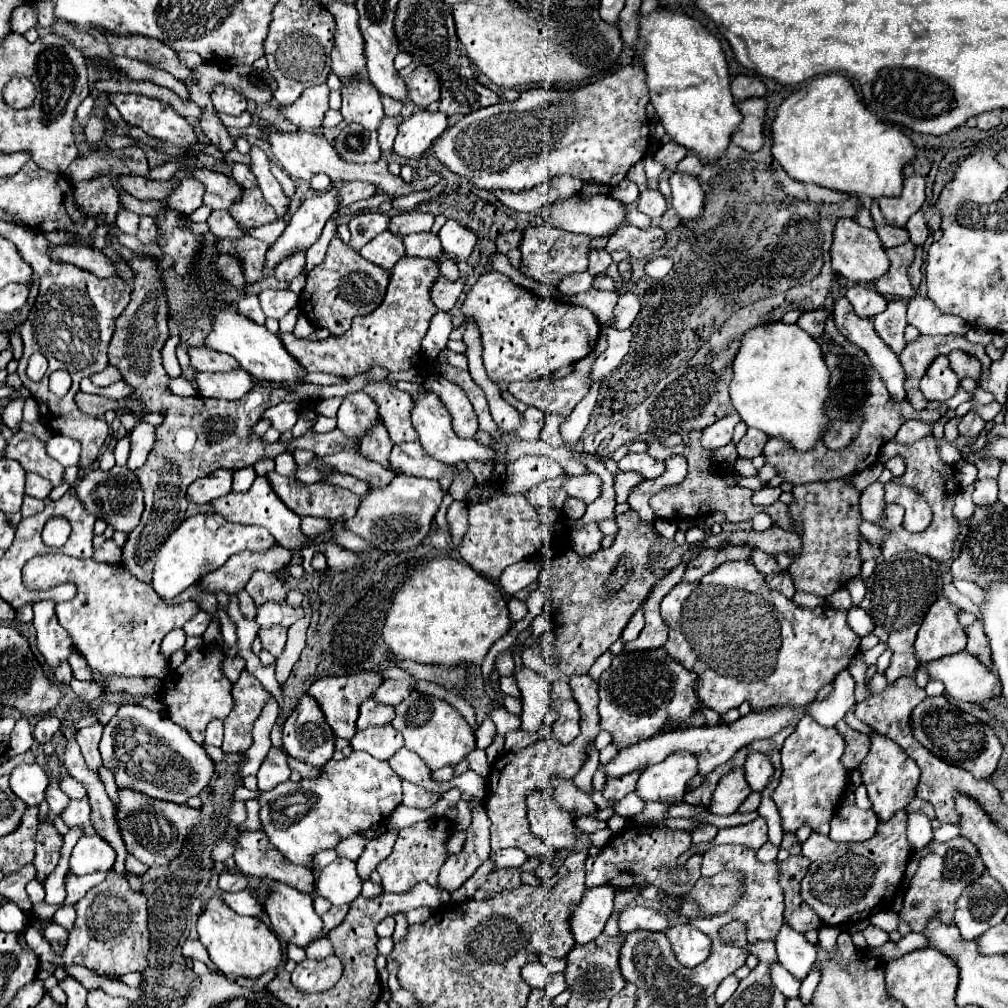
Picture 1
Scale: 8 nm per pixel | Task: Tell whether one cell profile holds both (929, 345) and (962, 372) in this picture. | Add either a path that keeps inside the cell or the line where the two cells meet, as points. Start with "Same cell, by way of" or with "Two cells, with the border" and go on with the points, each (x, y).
Two cells, with the border (948, 355), (953, 350), (959, 349), (963, 352), (968, 352), (969, 354), (976, 356), (979, 359), (979, 362), (981, 362), (982, 364), (981, 378)

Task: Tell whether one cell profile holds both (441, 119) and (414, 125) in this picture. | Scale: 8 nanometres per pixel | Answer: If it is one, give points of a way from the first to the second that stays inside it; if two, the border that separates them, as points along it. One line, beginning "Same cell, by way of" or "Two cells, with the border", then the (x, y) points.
Same cell, by way of (427, 126)

